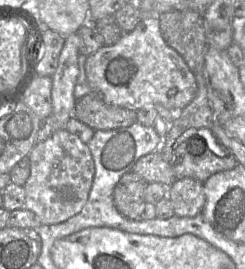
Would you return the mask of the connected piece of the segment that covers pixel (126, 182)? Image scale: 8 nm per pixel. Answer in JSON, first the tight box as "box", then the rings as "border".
{"box":[113,171,147,220],"border":[[[133,171],[121,177],[114,189],[113,201],[116,209],[123,216],[138,220],[146,203],[144,191],[147,184]]]}

